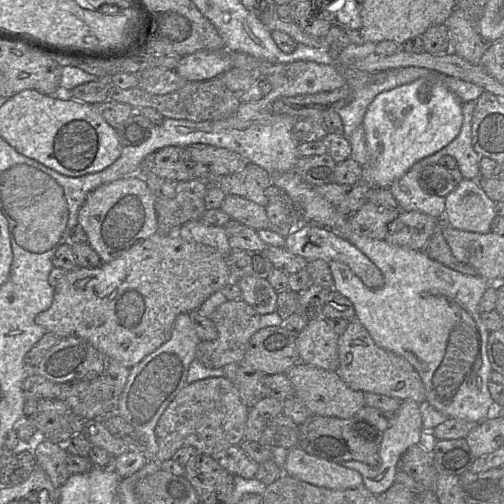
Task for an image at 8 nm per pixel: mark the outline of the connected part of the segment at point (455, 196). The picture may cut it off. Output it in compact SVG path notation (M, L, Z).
M463 179L445 196L444 220L450 227L488 233L495 216L495 202L480 187L478 180Z

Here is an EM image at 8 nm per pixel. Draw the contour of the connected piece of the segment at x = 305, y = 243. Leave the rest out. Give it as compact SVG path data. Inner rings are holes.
M303 223L296 226L293 231L286 236L284 247L289 252L299 255L307 261L316 259L324 260L327 263L333 260L339 261L347 265L352 272L371 289L380 288L384 284L384 282L382 282L381 271L366 255L349 241L321 225L315 223Z

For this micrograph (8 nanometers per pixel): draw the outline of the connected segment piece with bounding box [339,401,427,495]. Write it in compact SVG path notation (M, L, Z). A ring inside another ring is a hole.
M403 401L394 413L394 421L391 426L380 435L379 463L369 466L360 461L349 461L339 463L341 466L359 472L363 479L363 487L374 495L385 492L394 482L395 475L399 470L399 461L404 452L412 445L426 441L427 436L423 428L423 419L420 404L415 401Z

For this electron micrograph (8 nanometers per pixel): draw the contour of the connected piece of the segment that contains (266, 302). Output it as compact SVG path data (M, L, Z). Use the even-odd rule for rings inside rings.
M244 276L237 282L241 289L241 300L250 305L259 315L266 315L277 309L277 292L267 279Z

